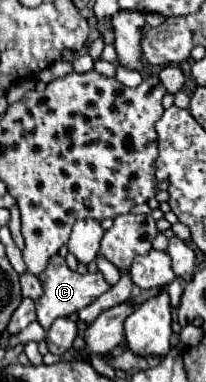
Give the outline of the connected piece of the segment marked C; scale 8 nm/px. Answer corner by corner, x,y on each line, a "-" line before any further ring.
53,255
49,259
49,265
39,275
39,281
43,285
43,297
39,297
35,301
35,305
37,305
37,321
41,323
43,329
49,329
55,319
69,317
71,313
77,313
79,309
91,305
99,295
103,295
105,291
111,289
111,285
105,281
101,271
81,275
77,271
71,271
65,263
65,257
61,257
61,255

